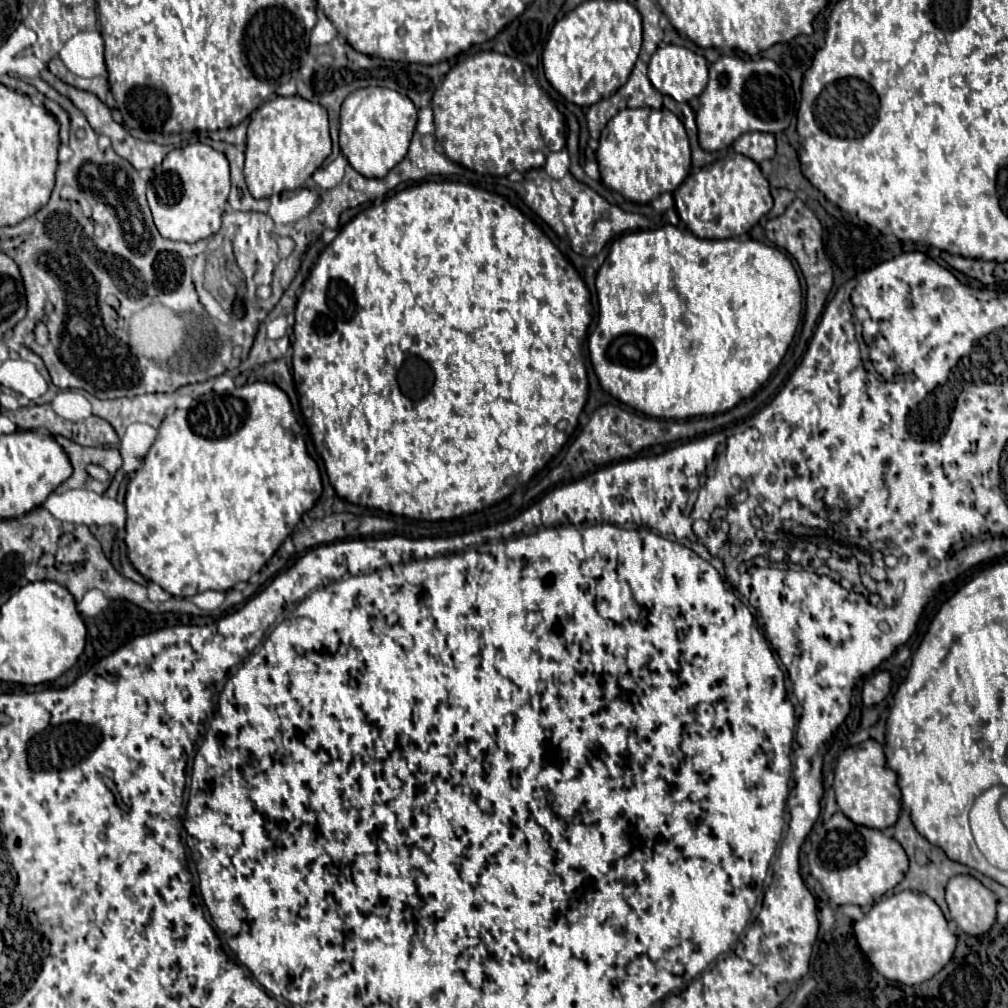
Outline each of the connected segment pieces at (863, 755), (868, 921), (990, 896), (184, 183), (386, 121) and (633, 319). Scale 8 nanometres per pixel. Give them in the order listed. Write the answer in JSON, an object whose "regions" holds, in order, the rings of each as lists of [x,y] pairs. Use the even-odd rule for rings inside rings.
{"regions":[[[[872,738],[844,750],[834,770],[834,792],[840,810],[856,824],[886,830],[898,820],[902,800],[898,788],[898,774],[886,766],[884,748]]],[[[904,890],[876,902],[870,912],[854,924],[858,946],[874,964],[874,968],[892,982],[922,984],[930,980],[956,950],[956,936],[948,930],[948,922],[938,904],[922,892]]],[[[954,876],[946,886],[946,902],[962,932],[978,936],[996,922],[996,894],[974,876]]],[[[200,142],[188,144],[182,150],[172,150],[160,164],[160,170],[162,174],[150,182],[146,194],[158,232],[168,240],[188,244],[216,234],[230,192],[230,168],[226,156]]],[[[360,88],[352,92],[340,114],[340,150],[350,166],[368,178],[384,178],[408,152],[418,110],[408,96],[390,88]]],[[[671,224],[661,226],[658,230],[640,230],[640,232],[630,232],[630,234],[616,238],[610,246],[610,254],[608,254],[606,262],[598,270],[596,294],[598,294],[598,324],[588,338],[588,350],[590,350],[590,362],[594,366],[594,372],[602,384],[602,388],[608,394],[612,394],[616,400],[624,402],[626,406],[630,406],[646,416],[664,418],[664,420],[684,420],[684,418],[692,418],[692,416],[728,412],[738,402],[742,402],[744,398],[754,394],[768,380],[772,370],[784,358],[784,354],[794,338],[794,332],[798,328],[800,312],[802,312],[800,280],[798,280],[798,274],[796,274],[790,258],[784,252],[753,239],[702,240],[702,238],[696,238],[692,232],[681,230]]]]}

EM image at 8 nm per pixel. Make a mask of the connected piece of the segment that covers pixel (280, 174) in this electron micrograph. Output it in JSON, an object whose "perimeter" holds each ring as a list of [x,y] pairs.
{"perimeter":[[[276,96],[264,102],[250,120],[248,148],[246,148],[246,176],[248,190],[254,198],[268,198],[284,190],[296,190],[306,184],[316,168],[330,156],[332,142],[328,134],[328,114],[316,102],[300,96]]]}

